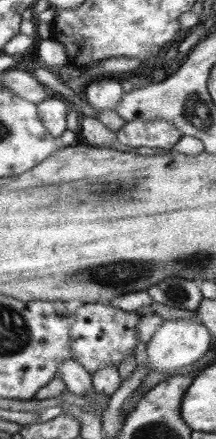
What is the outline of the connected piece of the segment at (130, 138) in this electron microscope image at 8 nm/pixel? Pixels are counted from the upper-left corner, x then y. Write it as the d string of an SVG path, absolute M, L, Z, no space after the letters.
M165 119L130 120L115 131L118 143L130 147L155 147L167 149L178 141L181 132L174 129Z

